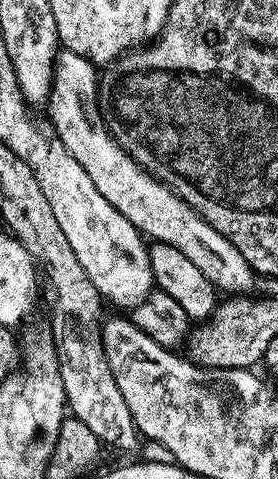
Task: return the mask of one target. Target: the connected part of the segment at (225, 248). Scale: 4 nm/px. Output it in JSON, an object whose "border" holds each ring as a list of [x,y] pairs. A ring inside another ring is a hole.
{"border":[[[67,50],[59,53],[54,73],[54,91],[50,97],[50,105],[52,104],[50,116],[66,150],[81,164],[82,169],[92,179],[97,190],[134,227],[140,229],[145,237],[153,236],[151,238],[153,241],[172,244],[178,250],[182,250],[182,254],[186,254],[186,258],[190,258],[190,262],[194,262],[198,266],[198,270],[202,270],[202,274],[206,274],[217,285],[229,284],[232,288],[250,287],[254,272],[244,261],[244,256],[240,251],[232,245],[232,242],[218,230],[214,230],[214,226],[207,224],[203,216],[178,195],[175,188],[169,186],[165,181],[164,185],[162,181],[155,180],[134,157],[128,156],[127,150],[108,133],[108,128],[104,125],[103,118],[100,117],[100,108],[96,105],[96,72],[98,72],[97,65],[90,63],[86,58]]]}

